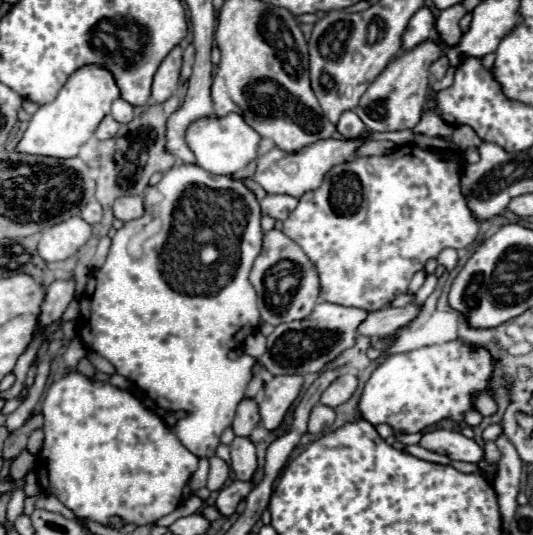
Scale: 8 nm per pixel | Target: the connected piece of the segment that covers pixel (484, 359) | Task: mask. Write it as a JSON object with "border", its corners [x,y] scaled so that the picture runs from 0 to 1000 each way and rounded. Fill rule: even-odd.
{"border":[[[863,636],[743,662],[720,673],[687,714],[672,748],[675,781],[698,796],[724,789],[739,804],[758,807],[792,807],[829,781],[863,789],[886,763],[886,736],[916,733],[912,721],[927,680],[919,658],[908,658],[908,650],[882,650]]]}

